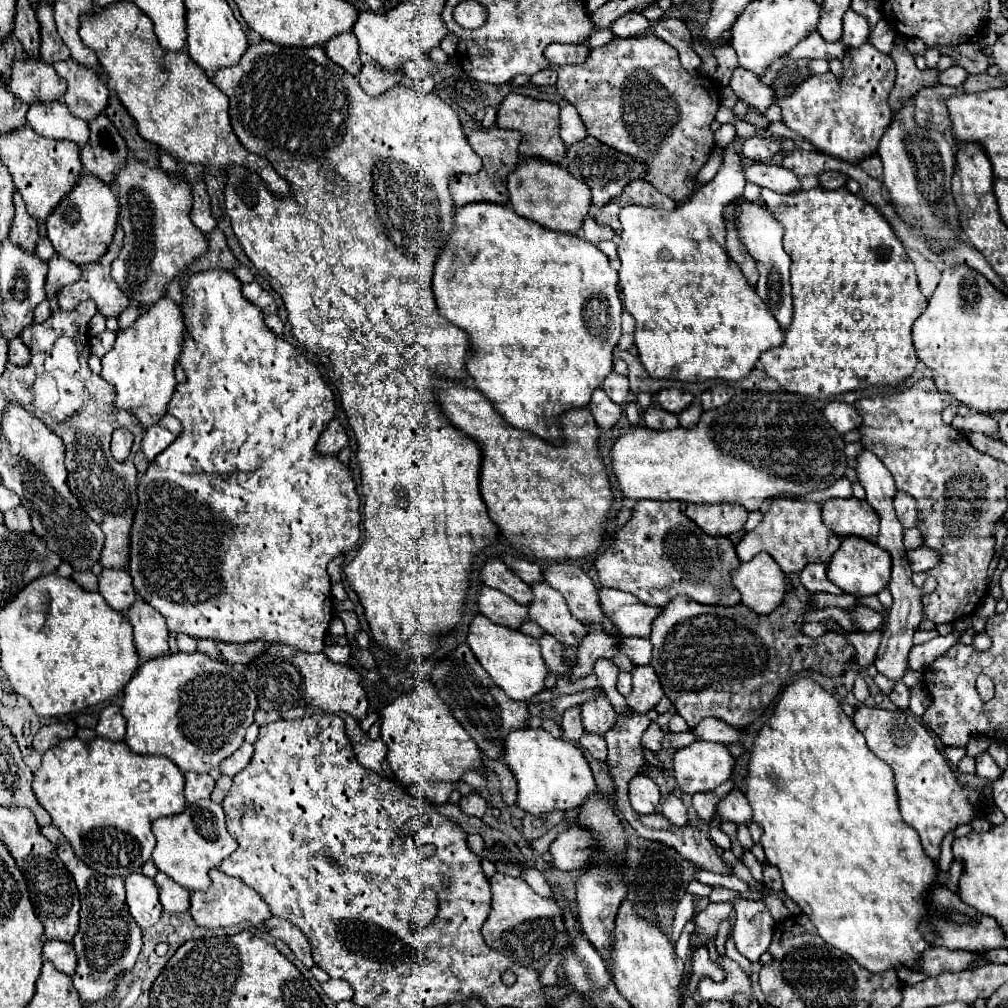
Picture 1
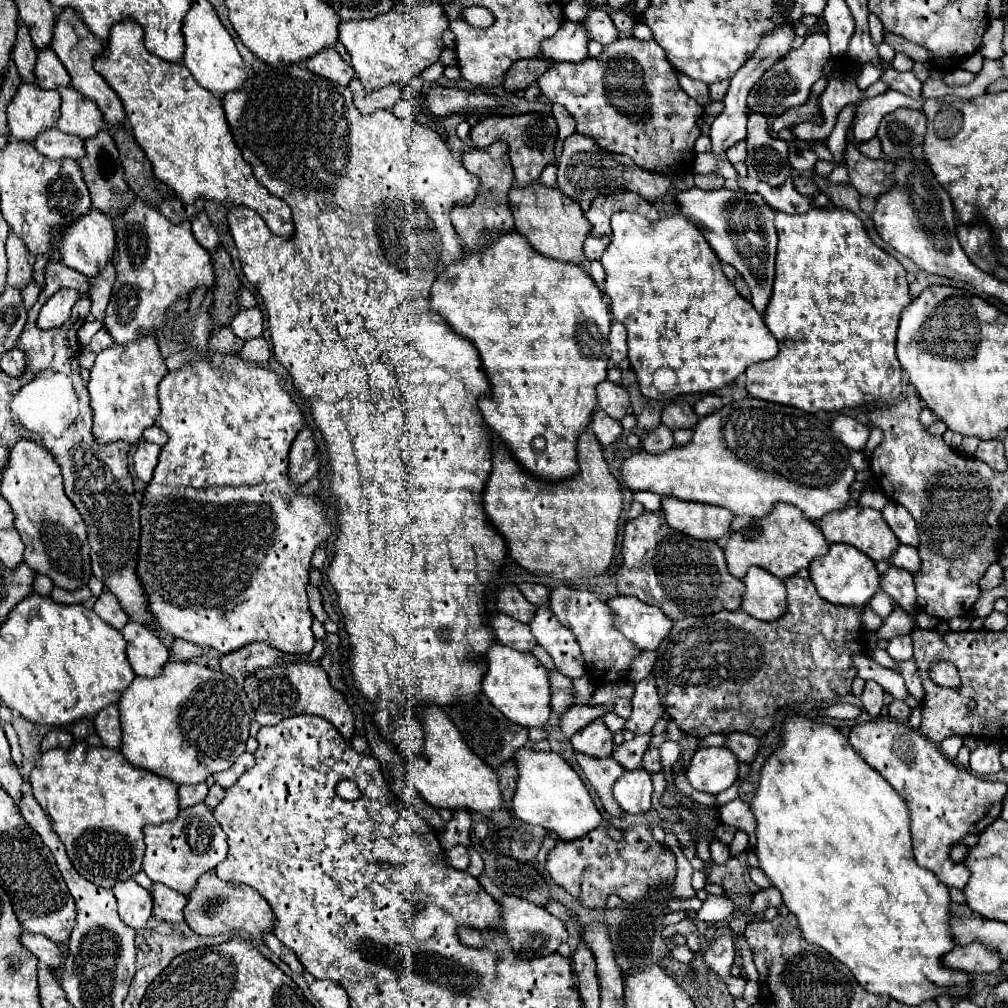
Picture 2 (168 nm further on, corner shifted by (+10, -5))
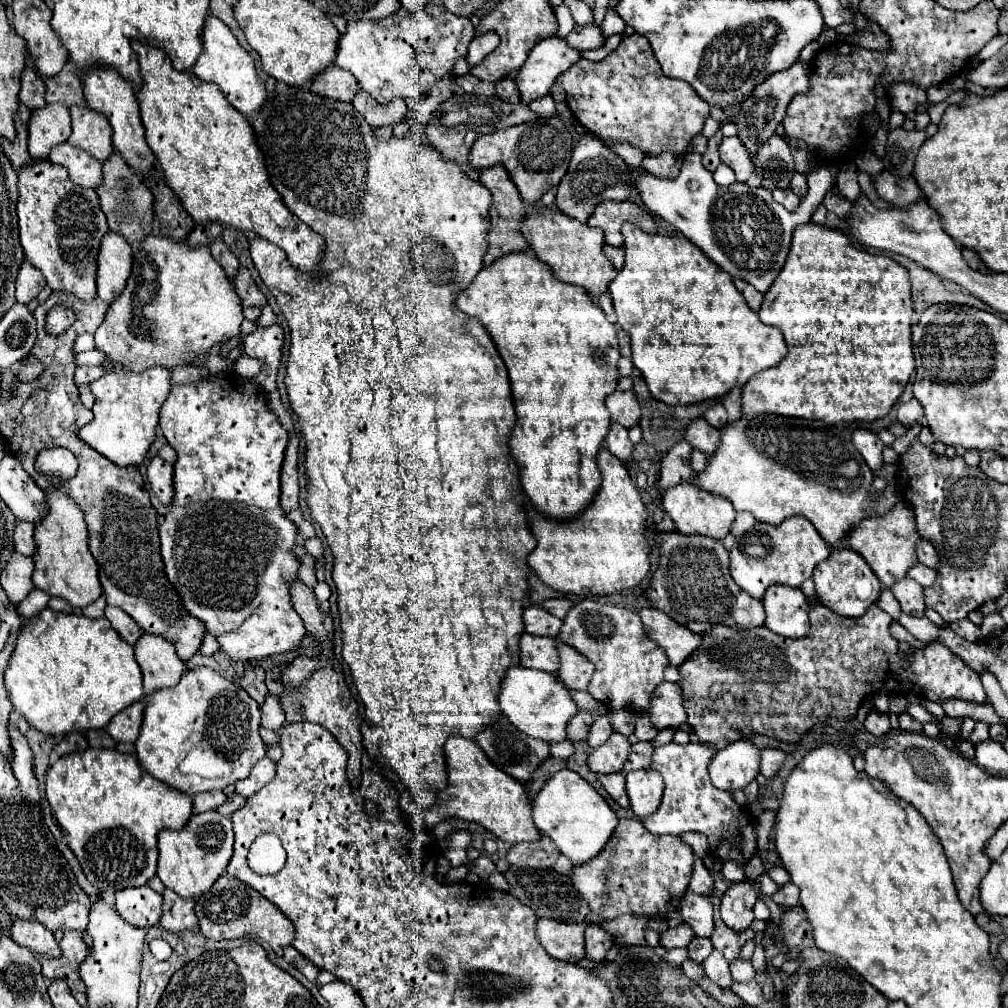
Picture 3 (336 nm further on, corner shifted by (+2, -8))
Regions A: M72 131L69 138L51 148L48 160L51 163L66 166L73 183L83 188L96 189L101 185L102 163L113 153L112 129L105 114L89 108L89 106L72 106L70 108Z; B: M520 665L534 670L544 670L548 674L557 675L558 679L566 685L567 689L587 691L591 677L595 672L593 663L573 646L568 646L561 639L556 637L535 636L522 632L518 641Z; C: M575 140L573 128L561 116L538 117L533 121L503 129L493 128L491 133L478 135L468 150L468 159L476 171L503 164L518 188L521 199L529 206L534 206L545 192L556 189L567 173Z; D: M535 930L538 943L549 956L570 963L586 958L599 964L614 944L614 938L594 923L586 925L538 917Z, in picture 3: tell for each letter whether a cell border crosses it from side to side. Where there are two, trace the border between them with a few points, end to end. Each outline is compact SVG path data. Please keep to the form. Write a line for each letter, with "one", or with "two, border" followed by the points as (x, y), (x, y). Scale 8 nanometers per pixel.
A: two, border (65, 141), (86, 150), (101, 163)
B: two, border (556, 639), (555, 646), (559, 665), (555, 673)
C: one
D: two, border (585, 924), (583, 929), (584, 957)

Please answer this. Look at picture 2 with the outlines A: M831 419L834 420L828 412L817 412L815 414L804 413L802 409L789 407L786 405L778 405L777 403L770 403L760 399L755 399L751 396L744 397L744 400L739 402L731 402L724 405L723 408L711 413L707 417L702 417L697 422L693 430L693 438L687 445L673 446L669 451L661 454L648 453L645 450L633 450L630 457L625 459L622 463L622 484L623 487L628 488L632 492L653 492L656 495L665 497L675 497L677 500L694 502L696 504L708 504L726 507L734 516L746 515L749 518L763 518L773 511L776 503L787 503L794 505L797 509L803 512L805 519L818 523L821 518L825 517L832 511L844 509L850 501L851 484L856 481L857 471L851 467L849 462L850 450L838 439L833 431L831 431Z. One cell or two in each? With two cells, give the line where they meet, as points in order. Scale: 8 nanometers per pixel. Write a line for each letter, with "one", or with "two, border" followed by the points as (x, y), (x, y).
A: one

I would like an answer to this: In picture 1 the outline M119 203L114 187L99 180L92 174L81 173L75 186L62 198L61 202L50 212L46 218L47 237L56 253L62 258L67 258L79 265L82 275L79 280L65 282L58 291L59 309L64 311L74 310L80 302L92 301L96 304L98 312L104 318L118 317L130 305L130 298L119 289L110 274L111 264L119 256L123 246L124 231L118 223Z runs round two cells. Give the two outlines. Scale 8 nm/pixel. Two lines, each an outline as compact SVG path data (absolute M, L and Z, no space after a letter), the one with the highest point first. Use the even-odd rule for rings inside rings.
M81 173L75 186L46 218L47 237L56 253L77 265L94 263L111 245L118 223L119 203L114 187L92 174Z
M121 225L116 226L115 235L111 245L107 249L107 252L103 254L102 258L99 258L94 263L90 264L80 264L79 269L82 275L79 280L74 282L65 282L64 285L58 291L58 304L59 309L64 311L74 310L80 302L92 301L96 304L98 312L101 312L104 318L118 317L121 313L126 310L130 305L130 298L127 294L119 289L118 284L113 281L110 274L111 264L119 256L123 246L124 231Z

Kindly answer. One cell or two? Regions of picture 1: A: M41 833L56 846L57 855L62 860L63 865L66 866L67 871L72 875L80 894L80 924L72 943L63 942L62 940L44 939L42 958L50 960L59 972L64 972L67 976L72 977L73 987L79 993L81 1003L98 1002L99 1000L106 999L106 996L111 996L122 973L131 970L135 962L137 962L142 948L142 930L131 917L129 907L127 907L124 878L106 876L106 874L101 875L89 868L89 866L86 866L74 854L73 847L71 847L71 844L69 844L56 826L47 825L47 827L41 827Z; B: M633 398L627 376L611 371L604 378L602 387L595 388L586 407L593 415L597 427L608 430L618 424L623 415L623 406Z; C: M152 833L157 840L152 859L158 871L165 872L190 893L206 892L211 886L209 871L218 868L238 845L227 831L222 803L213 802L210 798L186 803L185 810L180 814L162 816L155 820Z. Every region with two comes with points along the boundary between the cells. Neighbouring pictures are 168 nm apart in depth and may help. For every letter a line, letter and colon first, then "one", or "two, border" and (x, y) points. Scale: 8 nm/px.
A: two, border (72, 943), (77, 960), (72, 977)
B: two, border (602, 387), (602, 390), (612, 401), (622, 406)
C: one

